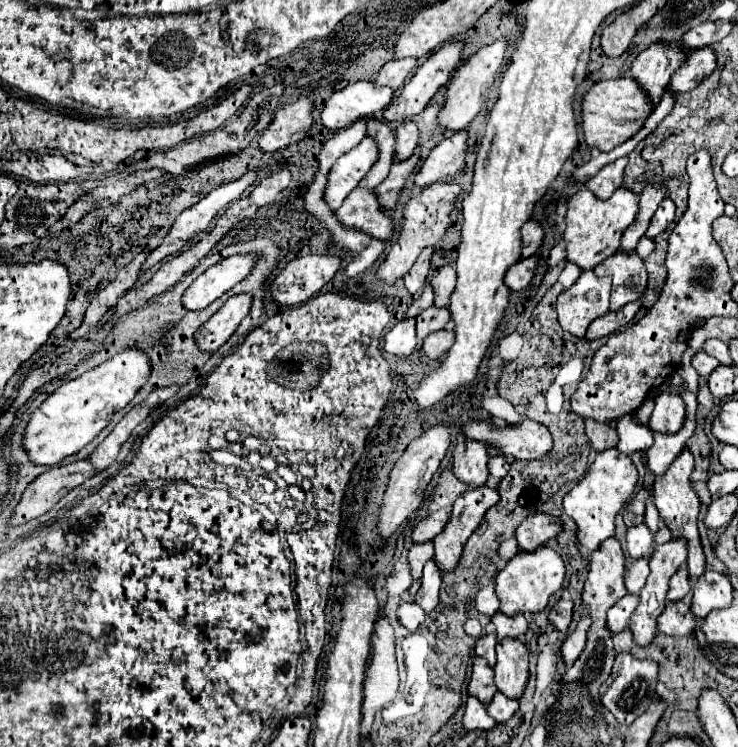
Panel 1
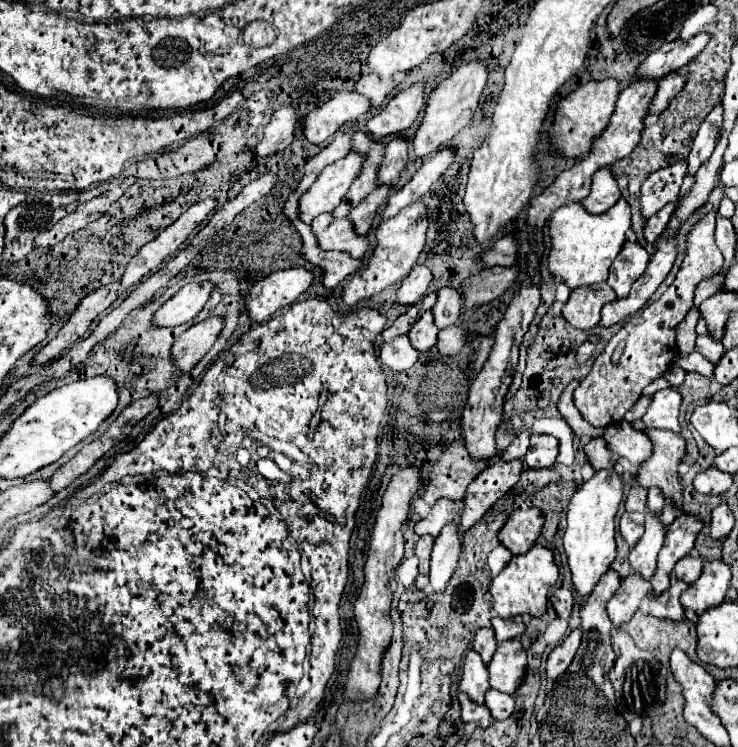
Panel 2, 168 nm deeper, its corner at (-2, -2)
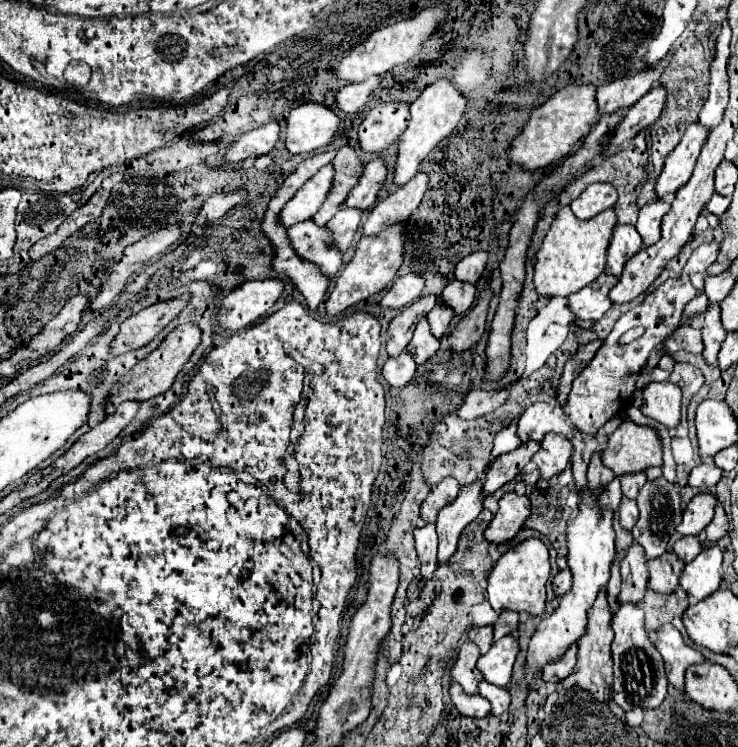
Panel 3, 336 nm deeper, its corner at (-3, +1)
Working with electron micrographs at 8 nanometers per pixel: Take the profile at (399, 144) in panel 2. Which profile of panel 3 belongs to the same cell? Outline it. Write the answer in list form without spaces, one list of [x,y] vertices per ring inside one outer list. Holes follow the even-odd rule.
[[[378,156],[364,166],[358,184],[348,192],[342,208],[356,208],[362,212],[372,208],[384,178],[386,178],[386,162]]]

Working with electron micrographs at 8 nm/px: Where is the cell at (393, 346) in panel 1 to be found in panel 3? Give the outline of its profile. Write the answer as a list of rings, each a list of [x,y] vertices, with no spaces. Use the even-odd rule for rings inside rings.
[[[402,352],[398,358],[388,358],[384,368],[382,368],[382,378],[392,386],[392,388],[404,388],[416,372],[416,362],[408,352]]]

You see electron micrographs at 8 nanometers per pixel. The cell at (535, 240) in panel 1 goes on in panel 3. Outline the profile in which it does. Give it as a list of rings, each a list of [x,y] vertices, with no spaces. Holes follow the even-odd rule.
[[[484,250],[474,252],[474,254],[468,254],[466,258],[462,258],[456,264],[456,270],[454,270],[456,280],[468,282],[468,284],[476,284],[478,278],[482,276],[484,268],[486,268],[486,262],[488,262],[488,254]]]

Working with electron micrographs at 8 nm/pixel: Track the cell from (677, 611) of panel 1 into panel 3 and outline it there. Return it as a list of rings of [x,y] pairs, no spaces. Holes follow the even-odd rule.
[[[664,552],[656,560],[648,560],[648,572],[650,572],[648,588],[662,594],[674,592],[682,570],[684,570],[684,562],[674,552]]]

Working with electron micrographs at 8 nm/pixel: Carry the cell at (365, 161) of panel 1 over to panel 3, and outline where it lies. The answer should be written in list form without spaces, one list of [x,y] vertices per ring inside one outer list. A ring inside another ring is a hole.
[[[332,164],[320,168],[312,180],[308,180],[298,192],[296,196],[280,210],[280,224],[284,228],[290,228],[292,224],[298,224],[298,222],[304,222],[308,220],[320,206],[322,202],[326,200],[328,196],[328,190],[332,186],[332,178],[334,178],[334,168]]]

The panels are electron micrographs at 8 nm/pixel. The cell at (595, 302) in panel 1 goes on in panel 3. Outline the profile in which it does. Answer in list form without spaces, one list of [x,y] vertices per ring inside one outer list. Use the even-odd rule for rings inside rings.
[[[602,274],[598,276],[598,280],[584,286],[582,292],[574,292],[572,296],[568,296],[568,306],[574,312],[574,316],[582,320],[592,320],[592,322],[600,320],[612,306],[608,292],[616,282],[618,282],[616,276]]]

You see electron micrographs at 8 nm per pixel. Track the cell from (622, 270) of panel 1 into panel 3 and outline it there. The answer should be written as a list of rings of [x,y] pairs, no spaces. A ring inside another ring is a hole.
[[[616,224],[610,246],[608,246],[606,274],[620,278],[626,260],[632,258],[640,248],[642,248],[642,240],[638,230],[632,224]]]

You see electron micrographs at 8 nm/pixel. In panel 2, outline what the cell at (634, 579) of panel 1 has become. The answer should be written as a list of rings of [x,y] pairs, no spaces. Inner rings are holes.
[[[645,515],[645,533],[629,555],[631,573],[641,575],[643,579],[649,579],[655,573],[657,555],[663,547],[663,537],[665,537],[665,529],[659,523],[659,519]]]

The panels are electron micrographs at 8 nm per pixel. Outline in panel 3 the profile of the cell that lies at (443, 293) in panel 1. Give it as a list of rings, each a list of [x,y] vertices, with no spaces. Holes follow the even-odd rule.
[[[438,300],[436,308],[428,314],[428,322],[430,322],[430,326],[432,326],[432,334],[434,334],[438,340],[448,332],[452,318],[454,318],[454,312],[452,312],[448,306],[440,304],[440,300]]]

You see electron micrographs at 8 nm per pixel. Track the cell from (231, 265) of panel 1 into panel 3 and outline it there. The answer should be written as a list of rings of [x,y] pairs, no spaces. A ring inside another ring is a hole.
[[[184,294],[170,302],[152,304],[132,316],[128,316],[120,324],[120,332],[116,334],[116,338],[112,342],[112,348],[110,348],[112,356],[120,356],[130,350],[136,350],[140,346],[146,346],[160,330],[166,328],[166,324],[170,320],[174,320],[184,310],[186,304],[188,304],[188,296]]]

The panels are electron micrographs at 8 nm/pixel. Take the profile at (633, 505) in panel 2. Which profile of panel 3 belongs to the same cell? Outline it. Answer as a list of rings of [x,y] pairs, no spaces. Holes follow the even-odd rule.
[[[637,472],[634,474],[626,474],[626,476],[620,476],[620,482],[622,482],[622,494],[626,498],[636,498],[638,496],[638,490],[640,486],[644,486],[648,480],[644,472]]]

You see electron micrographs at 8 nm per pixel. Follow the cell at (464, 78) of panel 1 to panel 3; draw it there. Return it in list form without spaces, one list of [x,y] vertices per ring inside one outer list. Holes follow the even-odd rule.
[[[438,80],[430,84],[428,88],[422,90],[422,94],[410,104],[410,122],[408,128],[402,132],[398,138],[398,156],[396,156],[396,166],[394,166],[394,184],[402,186],[410,178],[418,174],[420,162],[428,156],[432,148],[438,146],[440,140],[450,136],[454,128],[458,126],[462,114],[466,110],[466,100],[462,94],[448,82],[448,80]]]

